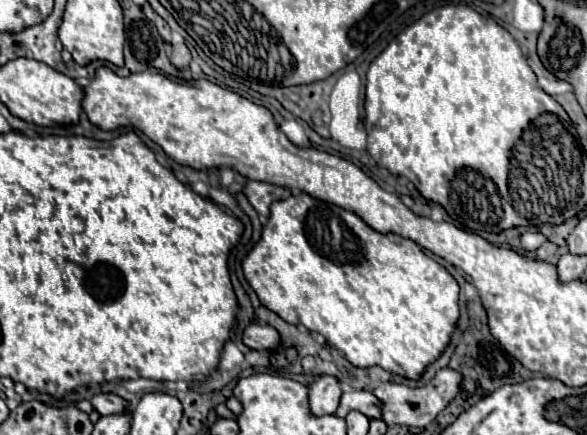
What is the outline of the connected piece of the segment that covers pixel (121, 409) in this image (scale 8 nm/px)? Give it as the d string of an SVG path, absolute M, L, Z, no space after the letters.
M99 393L91 399L91 403L101 415L117 415L129 411L129 403L113 393Z

